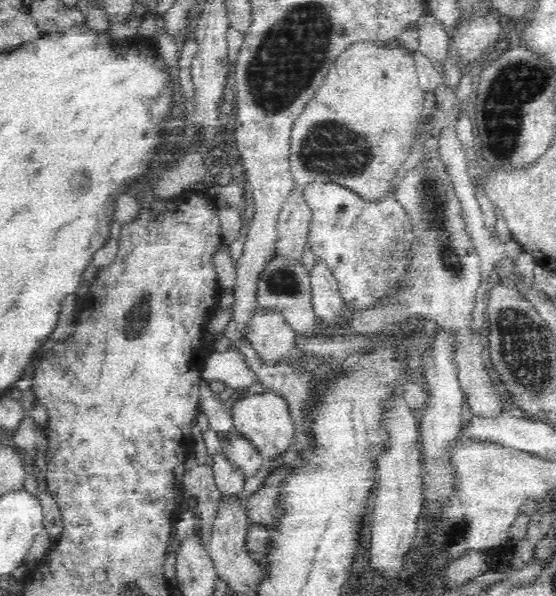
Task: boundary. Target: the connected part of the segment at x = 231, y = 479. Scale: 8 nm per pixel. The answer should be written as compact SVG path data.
M223 451L214 456L212 472L216 488L223 494L241 493L248 478L235 463L230 461L229 456L223 454Z

